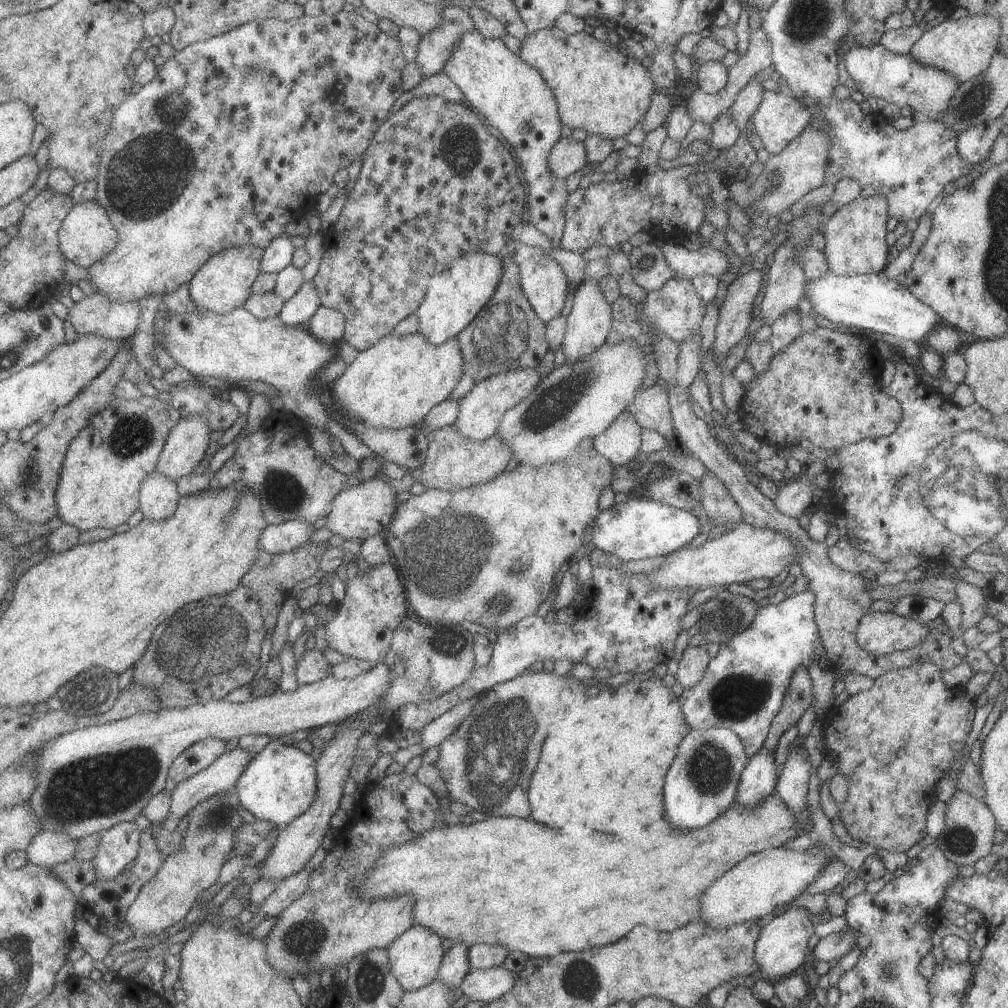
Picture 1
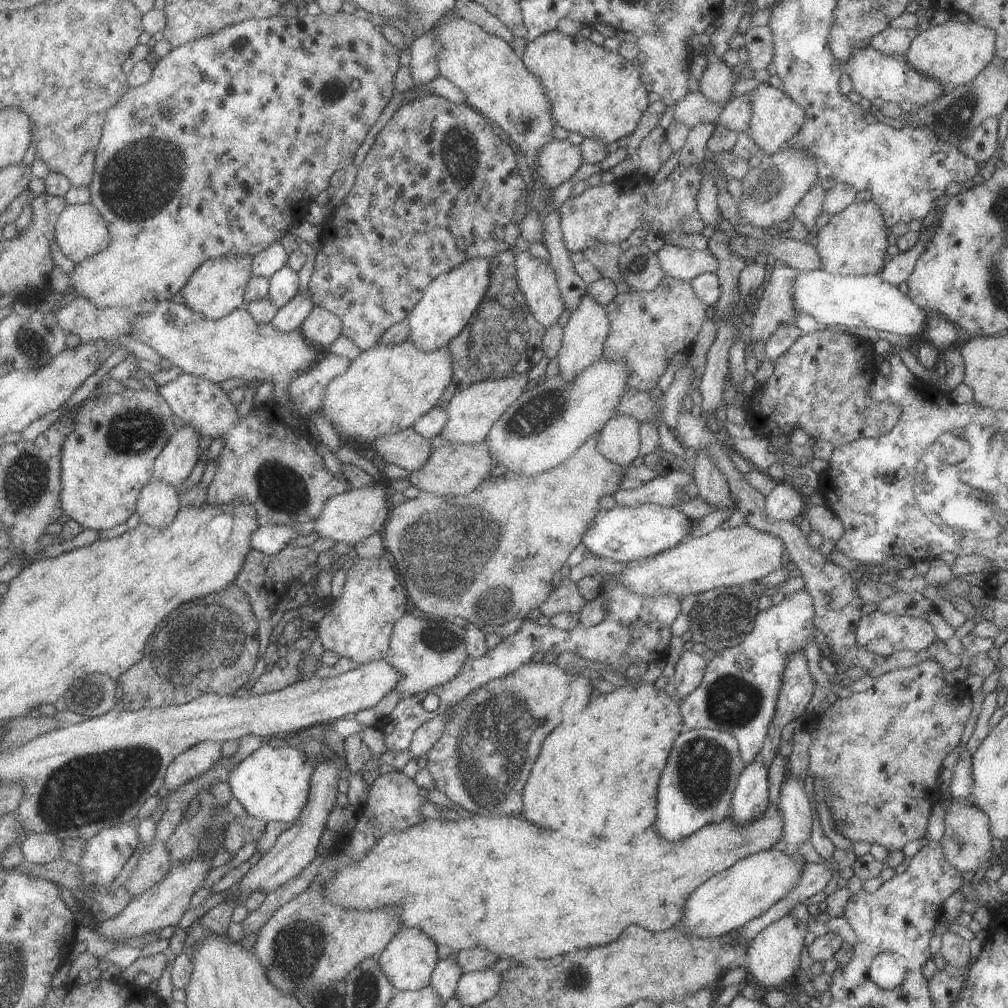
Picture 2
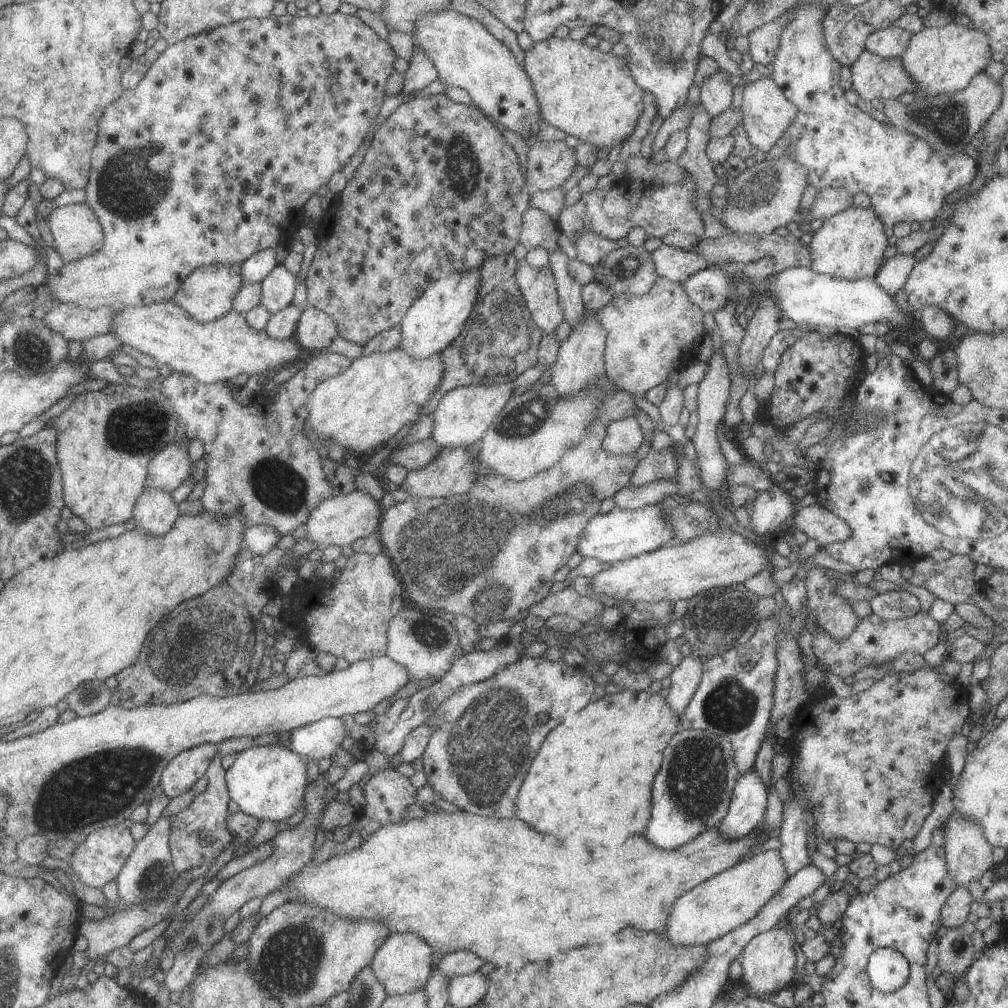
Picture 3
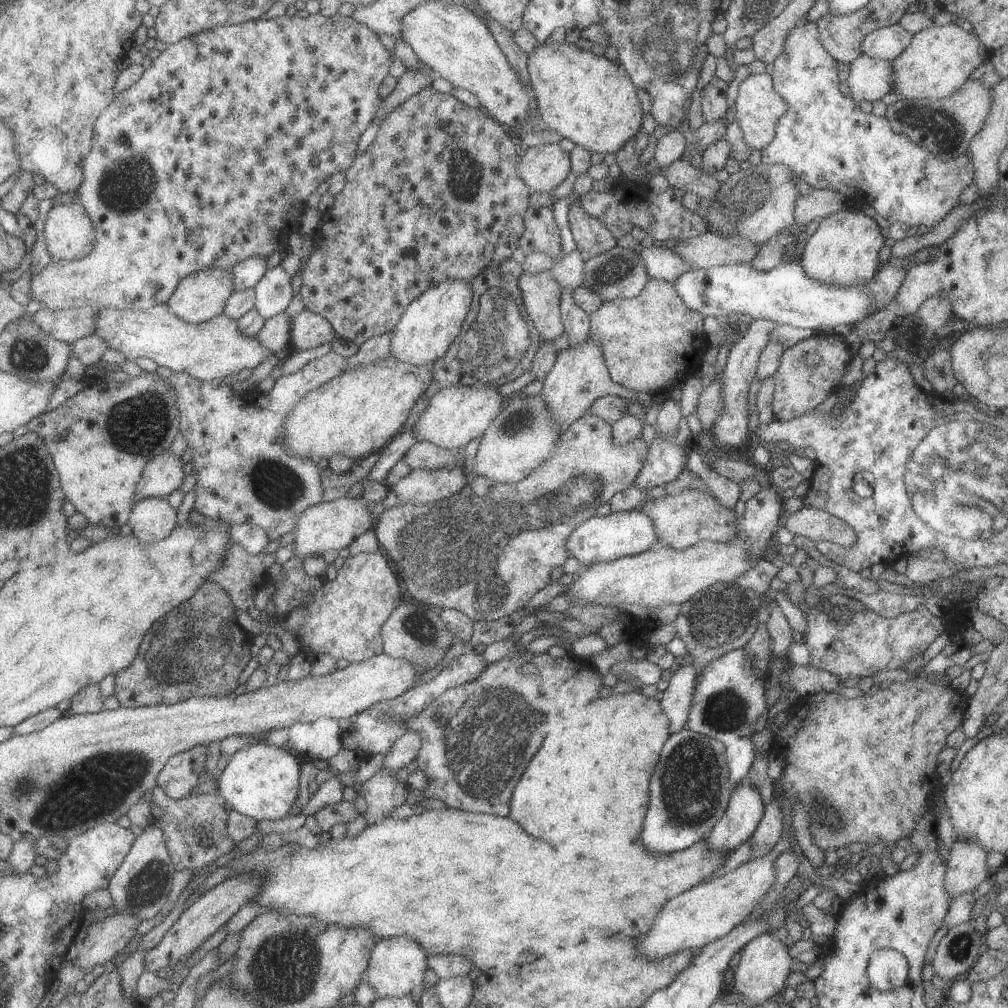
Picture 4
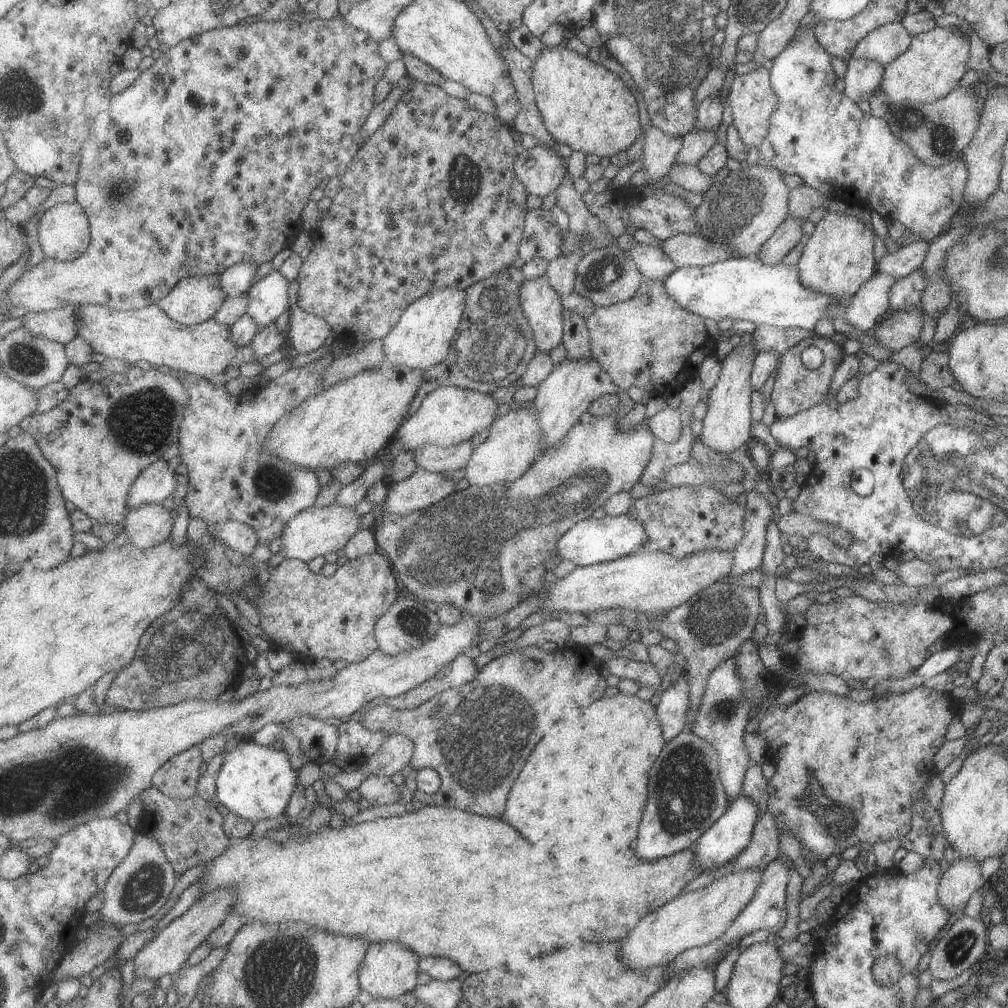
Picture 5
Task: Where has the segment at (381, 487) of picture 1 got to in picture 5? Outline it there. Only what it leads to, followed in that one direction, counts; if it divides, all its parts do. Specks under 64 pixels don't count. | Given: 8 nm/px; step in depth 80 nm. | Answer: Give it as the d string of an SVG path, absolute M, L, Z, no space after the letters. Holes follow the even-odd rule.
M339 503L330 504L323 508L311 507L299 514L292 520L286 522L282 530L281 550L284 551L287 559L299 559L304 563L315 559L318 556L324 557L332 552L344 549L346 544L361 531L360 523L362 517L356 513L354 507L340 505Z

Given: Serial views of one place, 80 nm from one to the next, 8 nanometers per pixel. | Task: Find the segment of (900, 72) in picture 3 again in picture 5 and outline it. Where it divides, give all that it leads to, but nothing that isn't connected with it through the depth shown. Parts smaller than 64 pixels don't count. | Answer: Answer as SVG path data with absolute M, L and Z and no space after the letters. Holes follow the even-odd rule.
M853 57L847 62L848 71L844 77L846 96L854 103L869 101L880 90L884 66L866 58Z

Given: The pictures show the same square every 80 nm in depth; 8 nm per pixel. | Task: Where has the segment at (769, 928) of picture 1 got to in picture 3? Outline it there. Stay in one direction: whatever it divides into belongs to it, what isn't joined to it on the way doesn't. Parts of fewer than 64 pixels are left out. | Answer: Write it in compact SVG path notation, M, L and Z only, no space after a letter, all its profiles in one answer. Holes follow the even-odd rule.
M786 926L762 932L746 944L739 958L742 963L740 984L748 989L750 995L763 999L778 990L793 985L792 978L794 978L797 961L794 949L796 943L794 932L788 930Z

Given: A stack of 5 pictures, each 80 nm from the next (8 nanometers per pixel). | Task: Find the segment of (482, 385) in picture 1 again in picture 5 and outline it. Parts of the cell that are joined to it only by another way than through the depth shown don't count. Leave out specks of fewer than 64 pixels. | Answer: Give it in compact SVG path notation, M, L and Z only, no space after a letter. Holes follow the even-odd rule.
M441 387L422 402L414 415L408 415L399 427L396 439L413 451L424 444L450 447L471 441L497 420L498 406L490 393L480 393L459 387Z

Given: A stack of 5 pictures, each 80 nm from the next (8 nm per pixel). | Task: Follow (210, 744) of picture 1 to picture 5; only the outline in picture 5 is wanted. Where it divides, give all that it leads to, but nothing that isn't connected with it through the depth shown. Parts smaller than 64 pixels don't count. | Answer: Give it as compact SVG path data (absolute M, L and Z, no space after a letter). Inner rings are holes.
M198 745L183 751L181 754L172 756L161 768L154 774L152 783L165 796L172 799L188 799L197 795L197 783L202 776L200 767L203 763L201 749Z

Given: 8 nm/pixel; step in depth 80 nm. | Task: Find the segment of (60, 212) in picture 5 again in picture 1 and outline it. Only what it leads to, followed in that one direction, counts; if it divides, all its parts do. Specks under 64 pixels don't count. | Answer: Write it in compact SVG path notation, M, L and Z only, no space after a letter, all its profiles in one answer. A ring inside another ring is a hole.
M88 200L88 202L80 202L72 206L70 213L64 218L61 223L59 235L59 248L64 254L64 257L85 269L90 268L92 264L100 262L106 254L110 254L116 244L118 244L118 234L108 218L108 214L104 208L95 200Z

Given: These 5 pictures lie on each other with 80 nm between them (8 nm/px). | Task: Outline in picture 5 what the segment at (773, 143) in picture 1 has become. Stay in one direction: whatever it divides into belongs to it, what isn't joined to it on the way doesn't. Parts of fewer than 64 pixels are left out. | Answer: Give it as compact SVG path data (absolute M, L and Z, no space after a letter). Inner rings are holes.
M760 66L748 74L736 75L732 84L732 91L725 95L725 100L730 101L732 124L738 130L742 142L750 148L758 148L769 134L770 114L778 108L778 96L770 84L770 72Z

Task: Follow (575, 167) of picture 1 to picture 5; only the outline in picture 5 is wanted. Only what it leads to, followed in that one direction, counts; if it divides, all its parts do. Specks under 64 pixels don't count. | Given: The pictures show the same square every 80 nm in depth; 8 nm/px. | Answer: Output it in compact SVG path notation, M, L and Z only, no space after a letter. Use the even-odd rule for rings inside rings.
M536 145L518 155L513 165L517 178L525 185L529 195L547 197L561 186L567 172L568 161L547 145Z

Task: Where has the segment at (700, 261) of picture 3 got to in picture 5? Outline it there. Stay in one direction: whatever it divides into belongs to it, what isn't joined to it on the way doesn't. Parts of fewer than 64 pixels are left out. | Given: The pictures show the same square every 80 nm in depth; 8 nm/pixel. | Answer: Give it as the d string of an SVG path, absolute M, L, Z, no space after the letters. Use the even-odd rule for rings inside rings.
M634 242L631 250L620 247L633 259L645 280L666 281L679 267L663 252L662 247L647 246Z

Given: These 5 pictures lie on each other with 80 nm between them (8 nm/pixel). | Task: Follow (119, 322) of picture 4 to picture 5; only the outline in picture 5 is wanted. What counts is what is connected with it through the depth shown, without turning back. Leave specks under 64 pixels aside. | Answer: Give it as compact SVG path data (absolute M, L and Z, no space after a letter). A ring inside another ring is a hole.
M80 305L77 307L79 316L79 336L89 343L96 353L109 359L119 359L134 366L138 361L145 360L155 367L167 366L171 370L184 371L204 379L223 374L229 367L241 367L255 360L254 350L250 345L236 345L231 340L229 328L219 324L214 318L198 325L183 326L165 314L157 305L149 305L136 311L114 311L112 308L99 305Z

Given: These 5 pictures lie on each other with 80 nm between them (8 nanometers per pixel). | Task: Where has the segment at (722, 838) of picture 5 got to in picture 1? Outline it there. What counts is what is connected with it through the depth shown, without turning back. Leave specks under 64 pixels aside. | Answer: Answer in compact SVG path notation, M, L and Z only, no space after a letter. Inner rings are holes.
M763 747L758 754L749 758L742 770L735 803L744 808L762 804L768 796L775 794L777 779L776 758L773 752Z

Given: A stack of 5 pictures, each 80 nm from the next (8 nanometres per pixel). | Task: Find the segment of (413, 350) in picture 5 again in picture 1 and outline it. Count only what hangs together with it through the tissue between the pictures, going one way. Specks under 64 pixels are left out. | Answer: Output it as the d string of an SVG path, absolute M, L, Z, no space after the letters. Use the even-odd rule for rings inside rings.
M462 246L454 248L454 256L448 256L446 268L442 274L433 278L426 290L424 301L416 310L418 316L418 333L422 334L428 344L440 346L446 340L457 336L486 306L486 302L494 296L498 282L504 274L502 253L486 254L480 250L464 253Z

